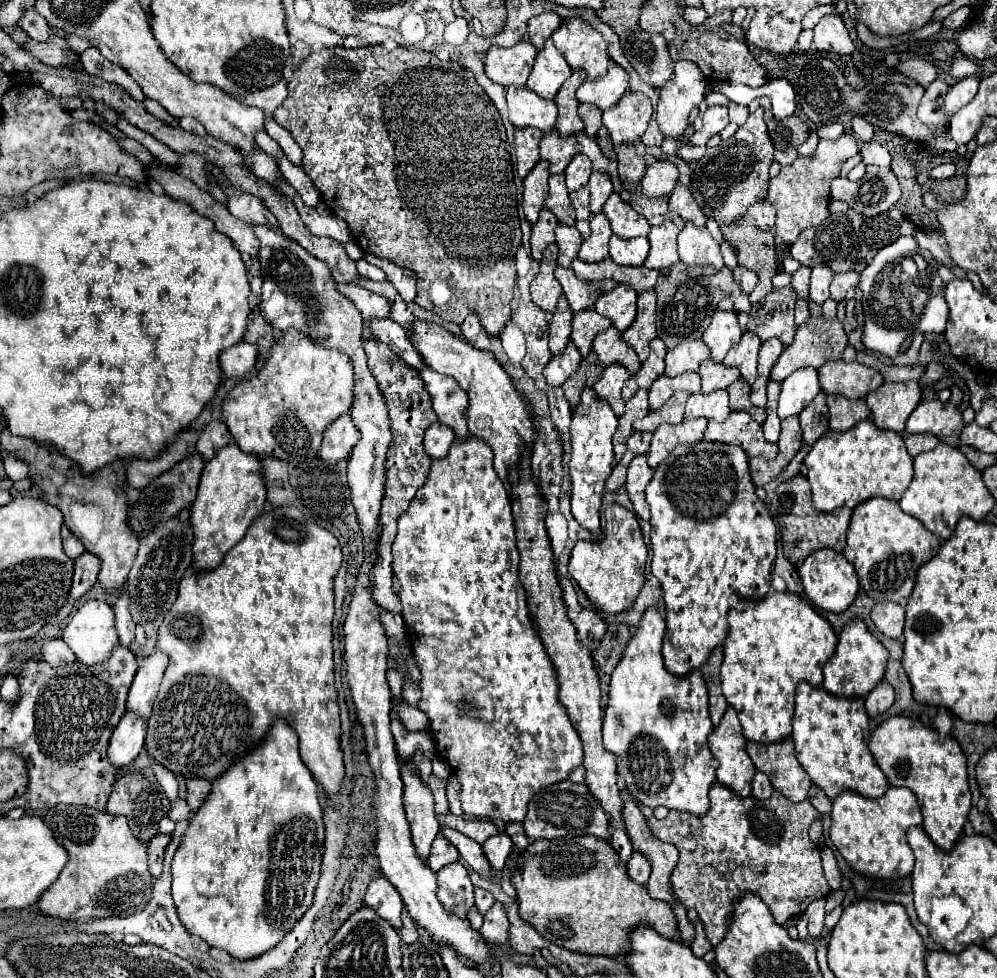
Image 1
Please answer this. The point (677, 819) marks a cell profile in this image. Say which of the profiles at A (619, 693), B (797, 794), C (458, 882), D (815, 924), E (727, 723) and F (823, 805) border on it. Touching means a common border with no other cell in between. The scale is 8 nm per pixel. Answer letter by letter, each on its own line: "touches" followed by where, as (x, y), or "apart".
A: touches (695, 814)
B: touches (789, 798)
C: apart
D: touches (812, 902)
E: touches (732, 790)
F: touches (814, 807)

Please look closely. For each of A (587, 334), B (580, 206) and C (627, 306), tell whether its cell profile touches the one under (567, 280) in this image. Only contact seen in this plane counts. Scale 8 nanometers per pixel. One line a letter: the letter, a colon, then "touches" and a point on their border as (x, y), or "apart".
A: touches (583, 310)
B: apart
C: touches (604, 293)

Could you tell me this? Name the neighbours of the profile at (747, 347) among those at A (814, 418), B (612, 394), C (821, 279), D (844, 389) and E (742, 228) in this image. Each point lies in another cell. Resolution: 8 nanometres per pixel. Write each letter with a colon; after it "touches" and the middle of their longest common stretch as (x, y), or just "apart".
A: apart
B: apart
C: apart
D: apart
E: apart

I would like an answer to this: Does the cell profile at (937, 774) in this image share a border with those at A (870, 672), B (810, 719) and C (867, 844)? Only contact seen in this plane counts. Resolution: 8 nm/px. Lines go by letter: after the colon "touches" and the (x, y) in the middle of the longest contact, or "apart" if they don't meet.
A: apart
B: touches (876, 762)
C: touches (916, 799)

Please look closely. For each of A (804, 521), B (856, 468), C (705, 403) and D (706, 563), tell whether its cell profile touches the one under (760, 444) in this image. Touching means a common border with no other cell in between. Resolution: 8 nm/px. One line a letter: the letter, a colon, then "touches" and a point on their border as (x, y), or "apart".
A: apart
B: apart
C: touches (718, 421)
D: touches (728, 444)

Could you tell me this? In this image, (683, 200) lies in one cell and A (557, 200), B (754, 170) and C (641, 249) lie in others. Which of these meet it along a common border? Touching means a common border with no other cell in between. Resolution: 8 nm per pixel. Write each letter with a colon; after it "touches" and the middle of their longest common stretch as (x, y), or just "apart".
A: apart
B: touches (696, 203)
C: apart

